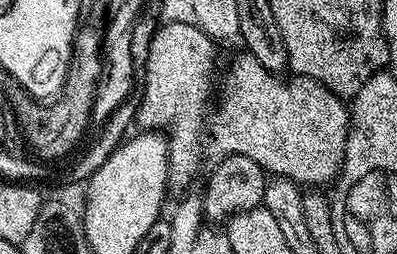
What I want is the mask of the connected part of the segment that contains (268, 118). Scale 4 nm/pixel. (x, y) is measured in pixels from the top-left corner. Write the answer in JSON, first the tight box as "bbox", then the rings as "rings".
{"bbox":[216,52,350,188],"rings":[[[247,52],[232,62],[228,75],[224,78],[224,87],[220,98],[224,103],[216,114],[216,138],[228,142],[228,150],[250,156],[272,176],[288,178],[300,188],[324,188],[324,185],[335,183],[344,159],[346,136],[350,125],[350,106],[330,88],[318,84],[318,80],[293,77],[293,82],[284,83],[283,77],[270,73],[258,60]]]}

